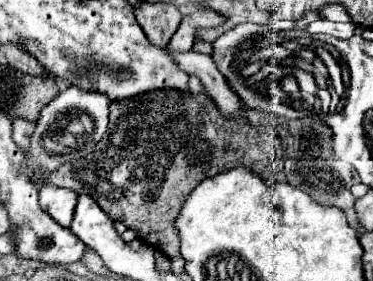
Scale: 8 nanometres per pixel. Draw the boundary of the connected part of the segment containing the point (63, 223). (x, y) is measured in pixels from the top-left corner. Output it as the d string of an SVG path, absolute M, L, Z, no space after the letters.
M50 183L40 191L40 207L60 227L70 227L72 215L74 215L74 199L76 199L74 191L68 191Z

